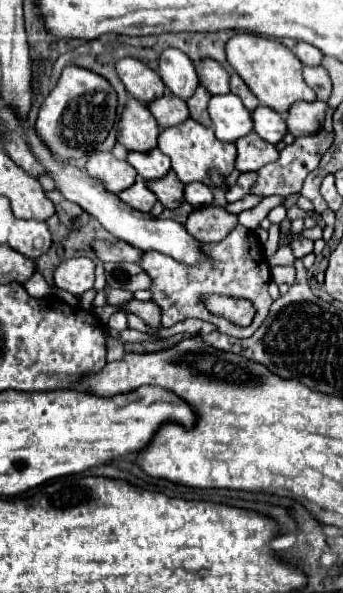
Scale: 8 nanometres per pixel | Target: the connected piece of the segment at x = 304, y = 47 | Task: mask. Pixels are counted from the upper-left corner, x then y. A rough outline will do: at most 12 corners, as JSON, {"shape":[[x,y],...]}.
{"shape":[[297,43],[297,59],[315,67],[321,65],[323,53],[309,43]]}

